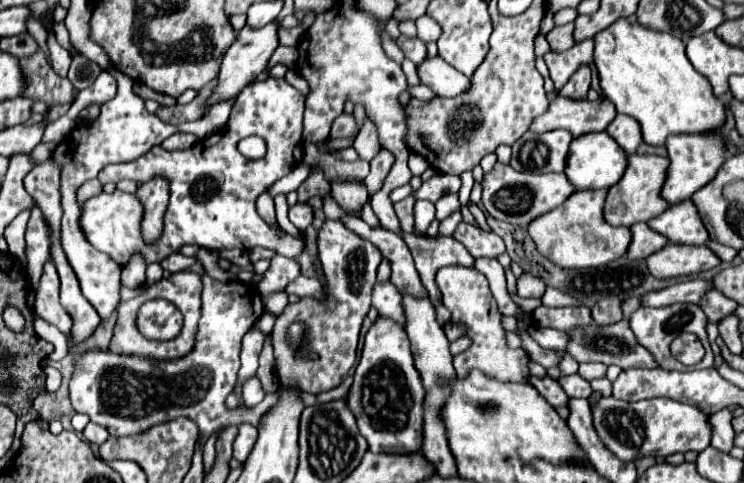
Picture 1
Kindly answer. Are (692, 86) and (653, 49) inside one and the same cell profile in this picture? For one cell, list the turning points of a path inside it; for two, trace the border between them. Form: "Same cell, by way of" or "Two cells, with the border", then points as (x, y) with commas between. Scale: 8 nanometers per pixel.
Same cell, by way of (671, 73)

